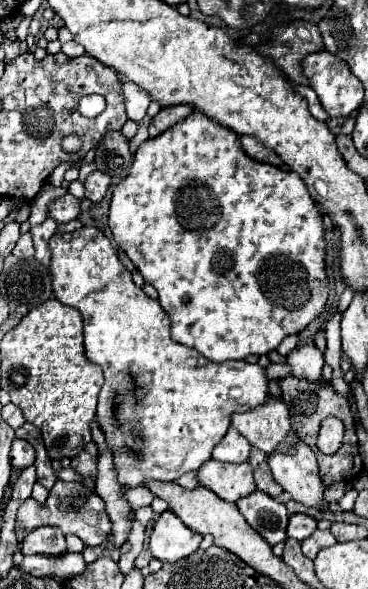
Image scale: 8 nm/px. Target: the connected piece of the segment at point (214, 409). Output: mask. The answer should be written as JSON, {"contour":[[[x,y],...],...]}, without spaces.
{"contour":[[[83,226],[69,234],[57,232],[49,240],[49,252],[53,294],[59,302],[77,308],[83,314],[85,354],[91,362],[99,364],[105,374],[105,384],[99,392],[97,422],[113,452],[119,484],[137,488],[147,480],[175,482],[181,474],[197,470],[211,458],[213,446],[219,444],[227,432],[229,416],[263,404],[267,396],[265,370],[259,364],[247,364],[245,360],[213,364],[197,350],[173,342],[169,336],[169,316],[157,300],[135,286],[131,272],[121,264],[113,244],[99,228]]]}

